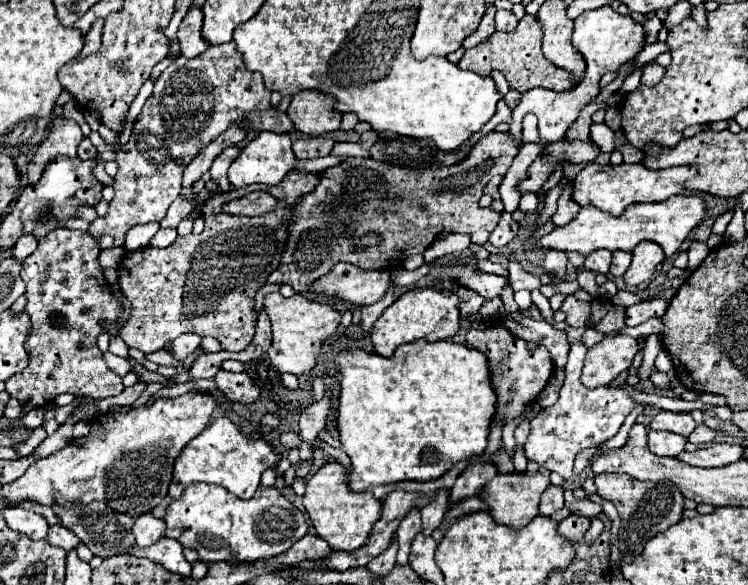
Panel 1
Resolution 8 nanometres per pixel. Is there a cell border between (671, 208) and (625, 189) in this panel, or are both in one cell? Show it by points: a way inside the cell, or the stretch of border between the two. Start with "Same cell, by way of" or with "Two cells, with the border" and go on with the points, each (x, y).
Two cells, with the border (581, 206), (594, 206), (604, 213), (618, 216), (625, 211), (626, 207), (634, 203), (662, 202), (672, 195), (681, 194)

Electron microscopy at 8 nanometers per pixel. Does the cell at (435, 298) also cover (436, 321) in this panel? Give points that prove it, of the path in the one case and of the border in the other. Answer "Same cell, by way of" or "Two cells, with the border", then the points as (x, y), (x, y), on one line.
Same cell, by way of (436, 310)

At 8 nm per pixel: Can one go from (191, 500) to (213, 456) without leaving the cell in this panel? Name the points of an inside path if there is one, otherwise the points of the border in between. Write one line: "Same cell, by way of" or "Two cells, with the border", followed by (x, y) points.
Two cells, with the border (174, 500), (182, 496), (186, 487), (197, 482), (206, 482), (224, 487), (224, 489), (227, 489), (237, 497)

